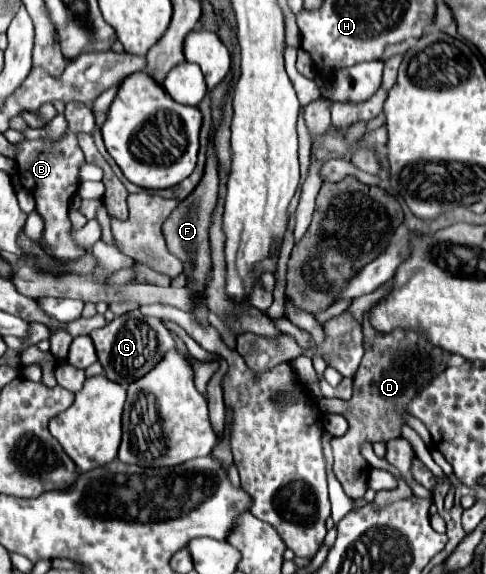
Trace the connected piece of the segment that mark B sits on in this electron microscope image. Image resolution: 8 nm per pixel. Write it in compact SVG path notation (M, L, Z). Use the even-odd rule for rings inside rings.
M67 105L65 117L69 123L69 131L63 137L63 141L51 143L51 141L23 141L17 143L17 167L19 177L23 181L23 187L31 191L31 195L37 201L37 213L41 215L45 227L43 227L43 241L53 247L45 247L45 253L63 259L63 261L75 261L87 251L83 247L67 247L71 245L71 221L69 221L69 201L73 193L79 187L79 167L85 161L81 147L77 145L75 133L93 133L95 129L95 117L87 105Z

